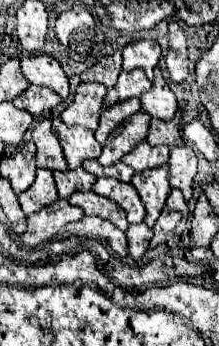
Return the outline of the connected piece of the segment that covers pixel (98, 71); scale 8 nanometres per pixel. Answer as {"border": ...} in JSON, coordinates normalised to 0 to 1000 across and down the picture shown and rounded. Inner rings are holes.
{"border":[[[530,147],[484,176],[466,176],[447,188],[411,194],[402,205],[384,205],[365,217],[365,228],[374,228],[374,240],[438,234],[438,240],[466,240],[466,246],[484,246],[502,257],[502,251],[530,246],[530,228],[539,228],[548,205],[557,205],[557,159],[548,159],[548,147]]]}

